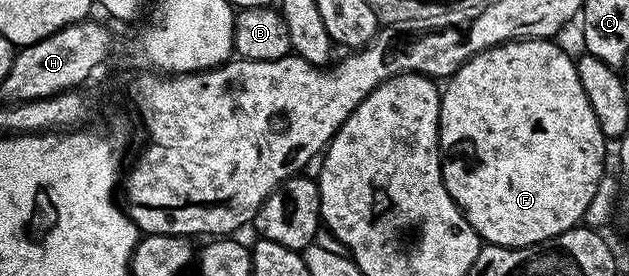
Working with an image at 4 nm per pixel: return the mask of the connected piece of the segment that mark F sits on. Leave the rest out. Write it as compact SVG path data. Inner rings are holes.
M532 37L521 41L505 41L503 45L494 45L483 53L469 57L445 82L441 90L442 106L438 112L438 143L442 156L442 178L446 190L458 204L470 226L477 231L483 242L503 245L509 249L519 249L525 245L538 245L541 241L552 239L564 231L575 228L583 220L588 205L596 194L597 184L604 180L602 164L606 161L608 138L600 131L600 123L580 87L580 75L575 58L569 57L554 39Z

